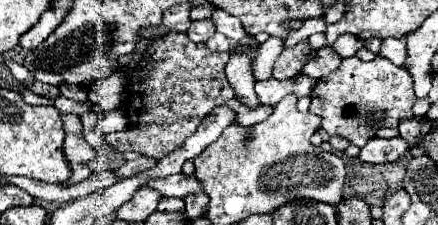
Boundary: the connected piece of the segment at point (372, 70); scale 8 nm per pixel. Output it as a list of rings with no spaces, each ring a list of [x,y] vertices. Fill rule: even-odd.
[[[357,57],[343,59],[339,69],[323,79],[311,91],[309,111],[319,115],[321,127],[329,135],[339,135],[357,147],[363,147],[375,131],[381,127],[399,127],[399,121],[413,117],[411,107],[417,101],[413,93],[413,81],[407,69],[393,65],[385,57],[375,57],[373,61],[361,61]]]

